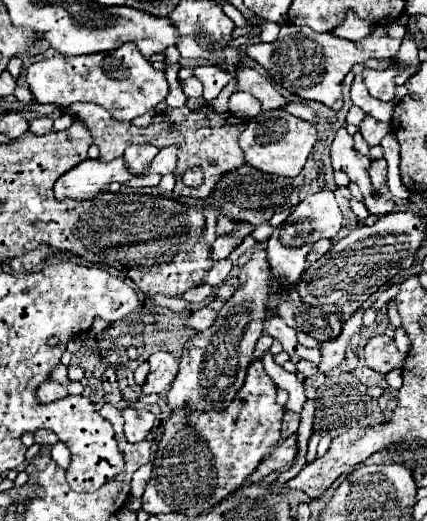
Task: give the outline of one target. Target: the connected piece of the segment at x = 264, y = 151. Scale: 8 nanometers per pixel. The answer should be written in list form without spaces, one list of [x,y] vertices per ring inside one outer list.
[[[284,109],[266,111],[248,121],[238,143],[246,155],[246,163],[252,165],[254,169],[272,173],[272,175],[282,175],[282,177],[296,177],[302,171],[316,143],[316,129],[312,123],[292,117]]]

